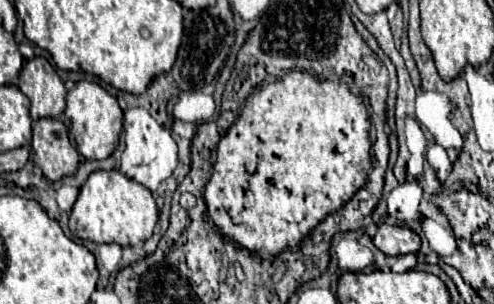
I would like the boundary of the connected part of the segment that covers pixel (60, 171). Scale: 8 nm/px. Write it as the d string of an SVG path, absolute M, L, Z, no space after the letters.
M57 118L33 122L33 160L51 182L71 176L79 166L79 152L71 146L67 128Z

